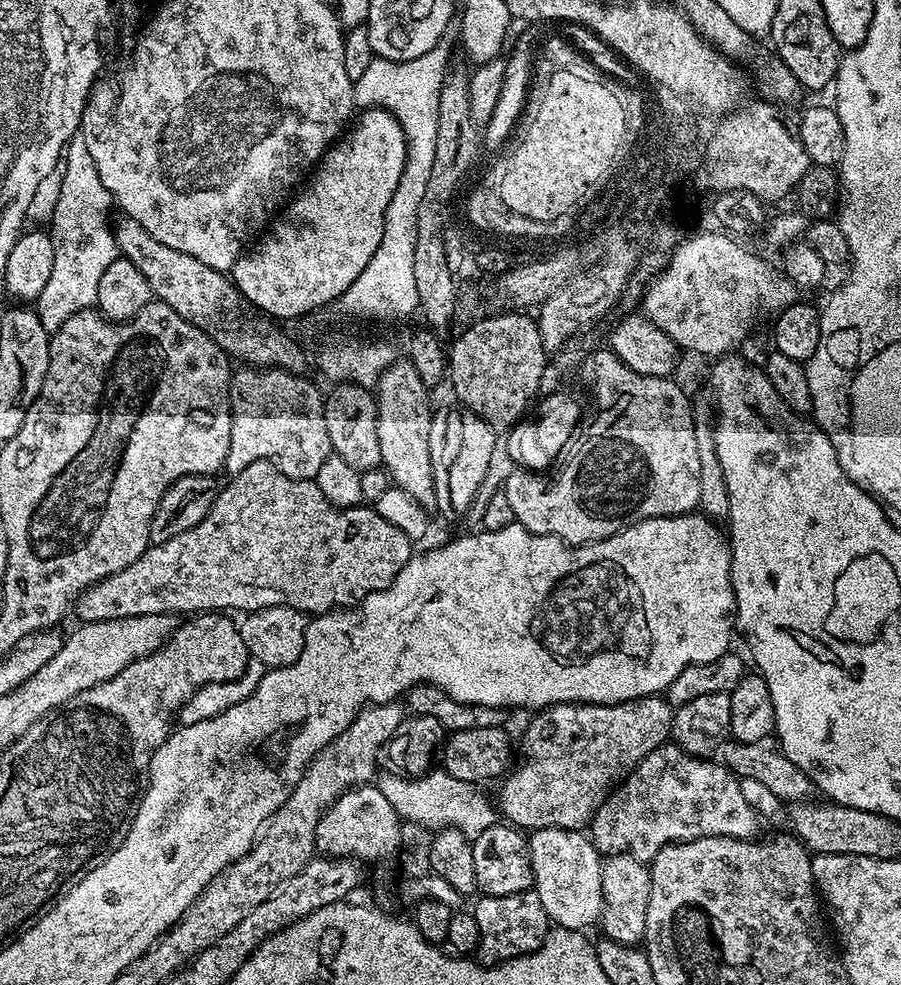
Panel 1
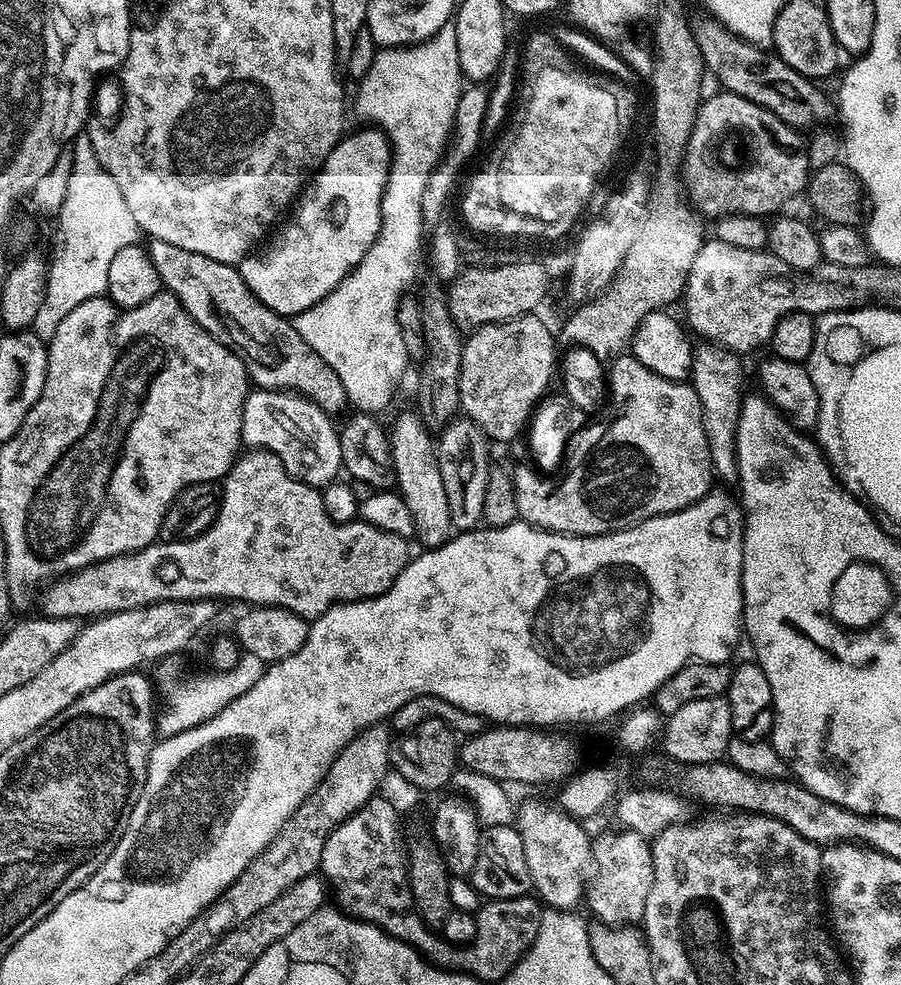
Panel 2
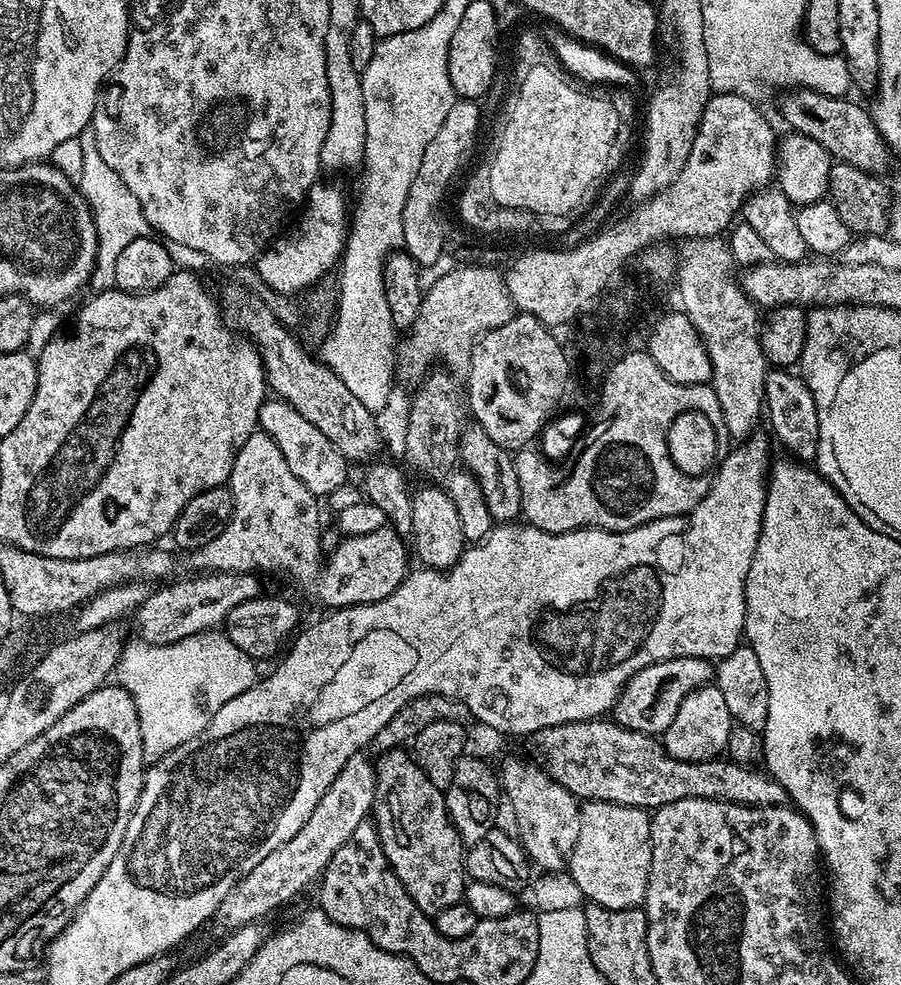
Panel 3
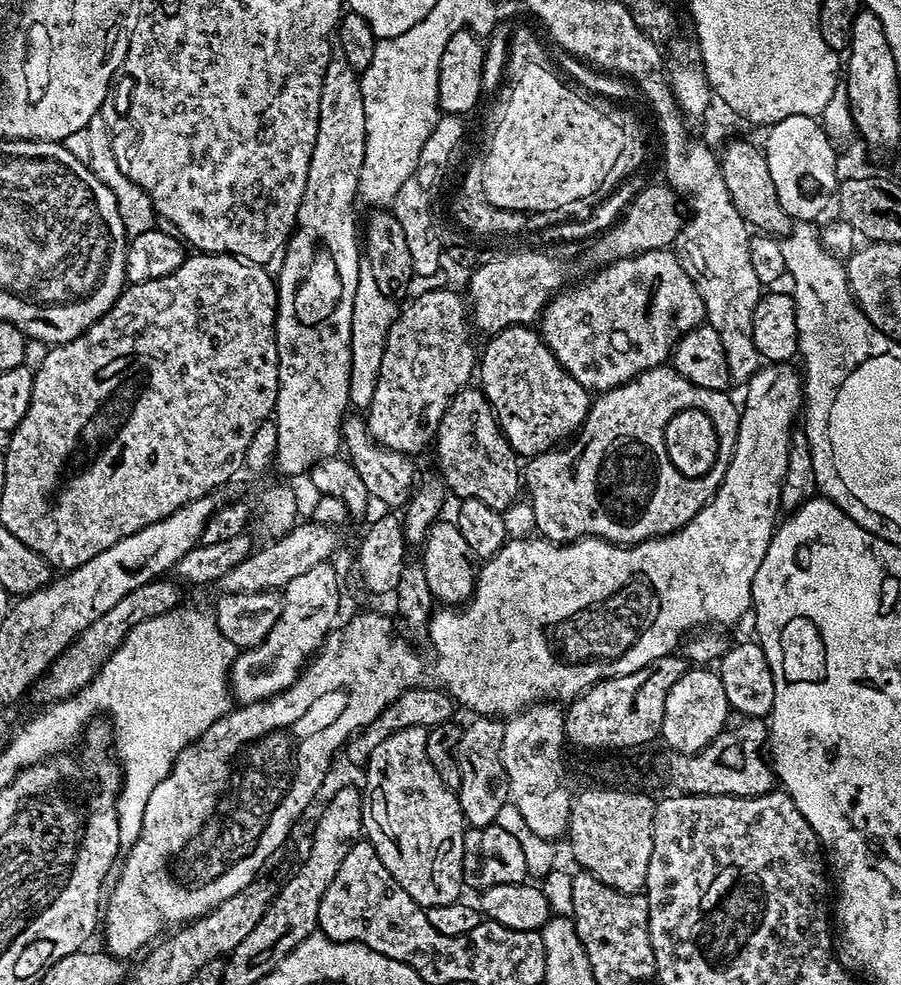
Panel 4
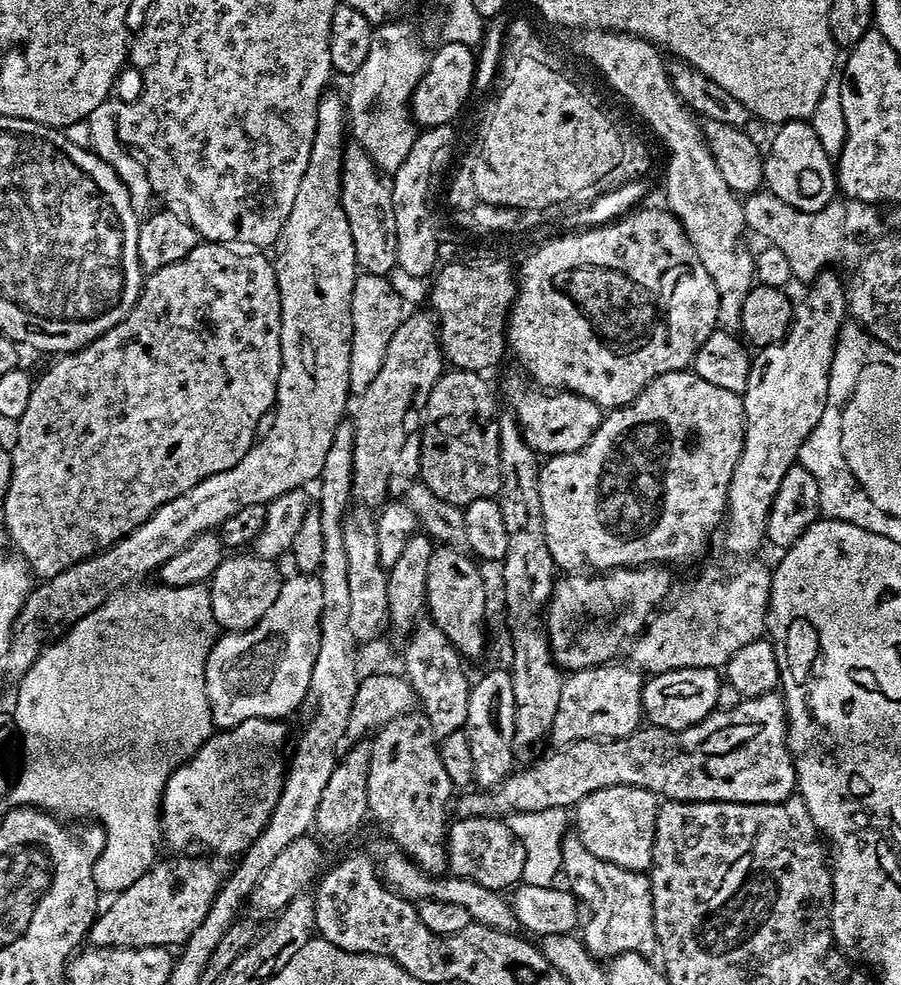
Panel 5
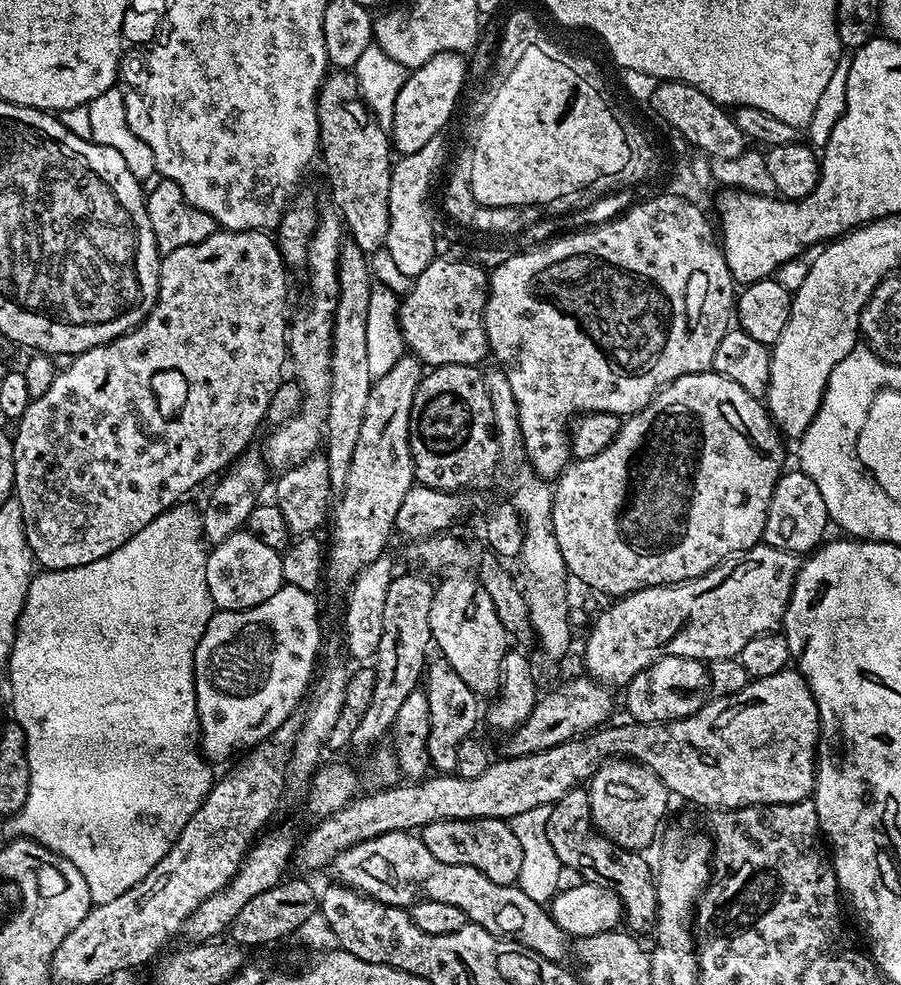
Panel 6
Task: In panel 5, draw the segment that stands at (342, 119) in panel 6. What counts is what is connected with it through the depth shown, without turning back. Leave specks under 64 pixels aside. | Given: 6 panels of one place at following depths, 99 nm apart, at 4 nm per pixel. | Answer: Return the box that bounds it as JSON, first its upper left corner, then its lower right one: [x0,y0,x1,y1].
[340,142,398,276]

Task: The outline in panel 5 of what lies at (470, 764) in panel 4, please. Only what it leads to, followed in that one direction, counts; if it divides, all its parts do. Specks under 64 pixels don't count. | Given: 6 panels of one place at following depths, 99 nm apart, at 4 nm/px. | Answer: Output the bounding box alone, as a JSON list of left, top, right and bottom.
[468,667,516,789]

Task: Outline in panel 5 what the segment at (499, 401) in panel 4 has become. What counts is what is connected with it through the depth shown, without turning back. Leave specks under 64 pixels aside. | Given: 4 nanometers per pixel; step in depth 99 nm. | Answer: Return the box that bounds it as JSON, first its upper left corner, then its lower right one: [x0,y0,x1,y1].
[504,375,605,457]

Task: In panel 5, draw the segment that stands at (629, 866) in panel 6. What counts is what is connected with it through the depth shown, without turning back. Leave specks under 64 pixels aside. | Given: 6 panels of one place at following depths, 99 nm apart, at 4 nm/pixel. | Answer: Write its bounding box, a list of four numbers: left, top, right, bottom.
[562,830,657,962]

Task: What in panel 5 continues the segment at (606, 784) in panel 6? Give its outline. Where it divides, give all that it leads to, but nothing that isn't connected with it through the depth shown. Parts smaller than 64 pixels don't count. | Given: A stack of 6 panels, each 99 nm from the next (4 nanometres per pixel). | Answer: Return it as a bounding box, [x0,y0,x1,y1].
[574,786,658,872]

